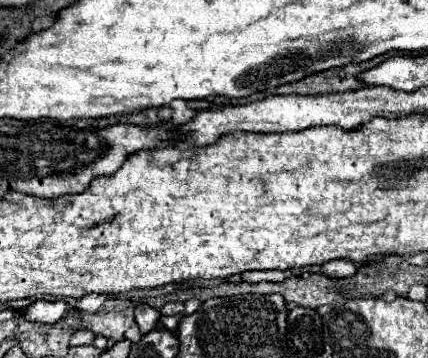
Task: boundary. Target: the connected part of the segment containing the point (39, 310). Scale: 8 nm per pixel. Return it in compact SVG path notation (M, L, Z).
M34 301L22 311L22 315L28 321L38 321L38 323L56 323L66 313L68 313L68 305L64 301Z

